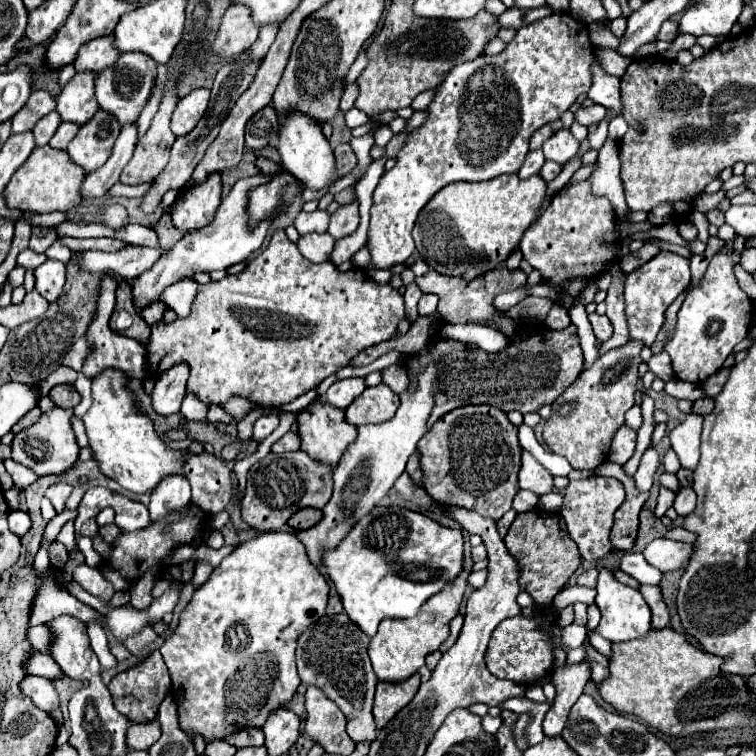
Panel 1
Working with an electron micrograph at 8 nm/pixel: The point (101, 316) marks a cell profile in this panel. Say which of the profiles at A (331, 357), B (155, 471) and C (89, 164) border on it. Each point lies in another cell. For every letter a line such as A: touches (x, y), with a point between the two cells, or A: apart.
A: touches (147, 358)
B: touches (112, 368)
C: apart

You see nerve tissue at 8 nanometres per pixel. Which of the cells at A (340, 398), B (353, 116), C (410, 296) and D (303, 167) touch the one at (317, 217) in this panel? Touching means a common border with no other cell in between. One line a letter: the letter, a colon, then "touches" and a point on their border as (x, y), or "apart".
A: apart
B: apart
C: apart
D: apart

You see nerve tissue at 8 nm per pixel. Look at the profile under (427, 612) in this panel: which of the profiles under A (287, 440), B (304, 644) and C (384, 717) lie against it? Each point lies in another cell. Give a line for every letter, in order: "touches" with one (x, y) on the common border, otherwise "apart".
A: apart
B: touches (371, 662)
C: touches (398, 682)

